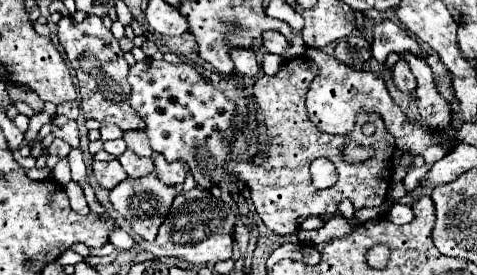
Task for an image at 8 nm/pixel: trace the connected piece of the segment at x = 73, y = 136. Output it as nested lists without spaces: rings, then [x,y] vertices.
[[[55,116],[53,118],[53,134],[61,140],[65,140],[71,148],[79,148],[79,132],[77,132],[77,122],[67,118],[67,116]]]

